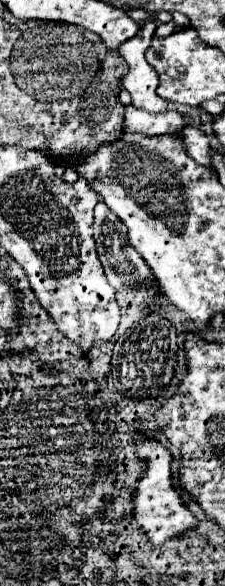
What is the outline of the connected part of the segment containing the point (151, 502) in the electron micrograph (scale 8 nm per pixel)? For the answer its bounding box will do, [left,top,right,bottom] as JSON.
[134,439,198,547]

